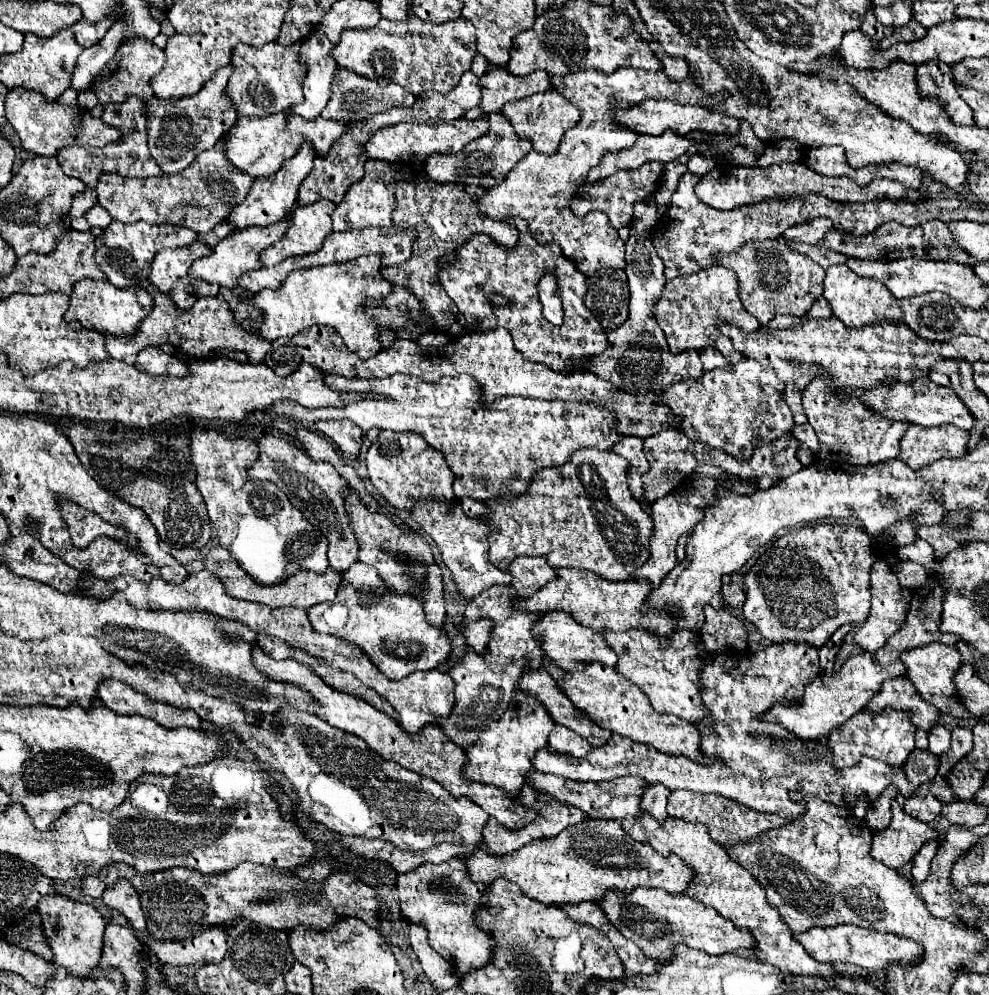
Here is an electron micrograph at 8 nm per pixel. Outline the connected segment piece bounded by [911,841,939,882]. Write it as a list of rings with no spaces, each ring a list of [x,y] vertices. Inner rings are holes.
[[[927,841],[921,848],[921,851],[915,856],[911,869],[912,878],[915,881],[924,881],[930,870],[930,863],[937,849],[939,847],[938,841]]]

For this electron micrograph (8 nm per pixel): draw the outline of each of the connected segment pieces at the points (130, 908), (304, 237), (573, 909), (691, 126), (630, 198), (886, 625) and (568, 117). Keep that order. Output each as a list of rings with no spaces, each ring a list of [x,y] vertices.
[[[119,881],[115,887],[107,889],[103,895],[105,905],[123,913],[135,931],[145,931],[145,917],[141,911],[141,903],[137,891],[129,885],[129,881]]]
[[[319,199],[309,207],[297,207],[291,211],[291,221],[285,235],[261,253],[261,265],[273,267],[287,257],[315,253],[321,249],[323,239],[331,233],[331,213],[335,203]]]
[[[583,901],[577,905],[563,905],[563,903],[555,903],[555,907],[563,909],[573,921],[577,921],[579,925],[591,925],[597,931],[605,933],[609,939],[613,939],[617,935],[617,929],[613,929],[613,925],[609,925],[609,921],[605,921],[605,915],[601,913],[601,909],[595,903]]]
[[[647,99],[639,105],[633,107],[617,107],[613,111],[613,121],[617,121],[617,125],[625,125],[627,129],[633,129],[635,133],[651,133],[651,135],[661,135],[663,131],[671,129],[679,135],[687,135],[691,131],[707,131],[707,133],[737,133],[739,129],[739,121],[735,117],[727,117],[723,113],[713,113],[705,107],[695,107],[695,105],[681,105],[681,103],[673,103],[673,101],[655,101],[655,99]]]
[[[648,162],[641,167],[637,167],[635,171],[619,171],[603,181],[597,181],[595,185],[589,183],[585,185],[581,197],[575,195],[571,201],[569,201],[569,207],[571,211],[581,217],[585,213],[589,213],[591,209],[597,209],[597,211],[603,211],[607,217],[609,217],[609,223],[615,227],[615,229],[621,229],[621,227],[627,227],[631,225],[633,221],[633,203],[635,201],[647,201],[653,197],[653,191],[657,191],[660,186],[663,177],[664,164],[659,162]]]
[[[875,561],[873,569],[871,569],[871,583],[869,583],[869,593],[871,593],[871,611],[869,617],[861,623],[859,631],[855,633],[855,643],[863,649],[863,651],[877,651],[885,645],[885,641],[899,629],[899,625],[905,621],[907,615],[907,607],[901,601],[901,585],[897,581],[897,575],[891,571],[889,563],[885,561]]]
[[[555,89],[545,91],[545,93],[537,93],[537,95],[525,97],[525,99],[511,101],[503,107],[503,115],[513,125],[517,137],[531,141],[533,149],[539,151],[539,153],[545,153],[545,155],[555,153],[555,149],[557,149],[561,137],[565,135],[565,131],[579,121],[577,107],[563,101],[563,97],[559,97],[559,93]]]

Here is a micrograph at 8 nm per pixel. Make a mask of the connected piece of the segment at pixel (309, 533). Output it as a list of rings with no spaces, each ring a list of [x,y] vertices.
[[[195,429],[191,435],[191,453],[191,461],[197,469],[197,487],[205,499],[219,545],[225,547],[257,583],[273,585],[301,569],[315,573],[327,571],[325,535],[291,505],[277,485],[247,477],[249,465],[259,459],[259,447],[253,439],[231,439],[225,433]]]

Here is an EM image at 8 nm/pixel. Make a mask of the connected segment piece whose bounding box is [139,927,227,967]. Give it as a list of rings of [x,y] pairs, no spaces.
[[[223,927],[207,929],[205,933],[189,941],[157,941],[149,933],[139,933],[147,943],[149,951],[163,963],[171,967],[179,965],[203,965],[217,963],[227,953],[227,941]]]

